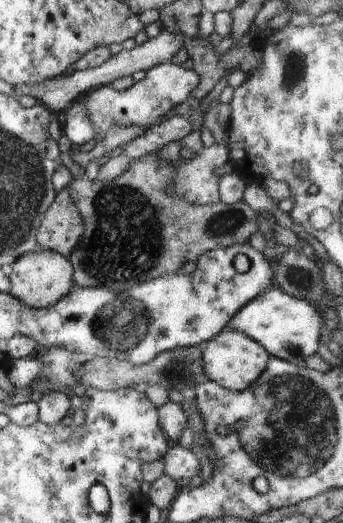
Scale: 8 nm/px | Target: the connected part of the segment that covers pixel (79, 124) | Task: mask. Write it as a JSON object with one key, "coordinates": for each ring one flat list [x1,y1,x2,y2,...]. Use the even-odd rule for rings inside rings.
{"coordinates":[[82,98,65,110,65,124,61,127,62,132,65,132,72,144,80,149,87,141,92,141,95,136,92,122,84,109,84,102]]}

